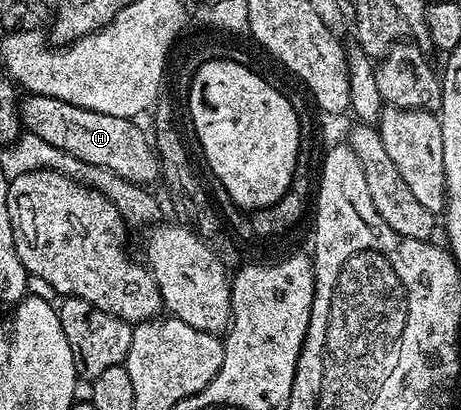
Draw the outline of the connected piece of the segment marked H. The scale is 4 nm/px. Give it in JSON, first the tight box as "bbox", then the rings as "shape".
{"bbox":[19,95,162,187],"shape":[[[25,95],[19,101],[19,116],[24,132],[39,135],[51,147],[75,155],[84,163],[107,167],[115,175],[131,183],[153,187],[162,180],[161,160],[154,148],[150,134],[137,126],[136,120],[119,115],[103,115],[83,107],[75,107],[61,99],[47,95]]]}

